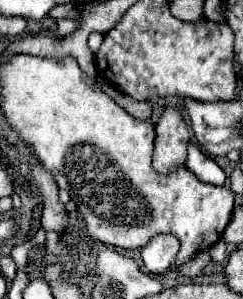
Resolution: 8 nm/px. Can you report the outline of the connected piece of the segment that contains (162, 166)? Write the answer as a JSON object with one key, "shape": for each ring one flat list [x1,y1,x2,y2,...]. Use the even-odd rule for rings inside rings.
{"shape":[[167,108,155,124,155,132,153,170,157,174,169,174,187,166,187,144,191,134,183,116,175,108]]}

